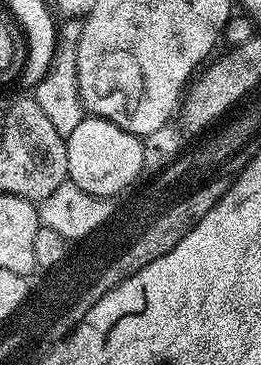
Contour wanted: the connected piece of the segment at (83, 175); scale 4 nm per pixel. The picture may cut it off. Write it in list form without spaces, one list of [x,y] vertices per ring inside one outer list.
[[[87,115],[72,130],[72,134],[66,137],[66,149],[68,150],[68,180],[75,188],[87,193],[89,196],[117,197],[138,175],[144,172],[144,150],[139,137],[131,134],[128,130],[120,130],[112,122],[108,122],[99,116]]]

